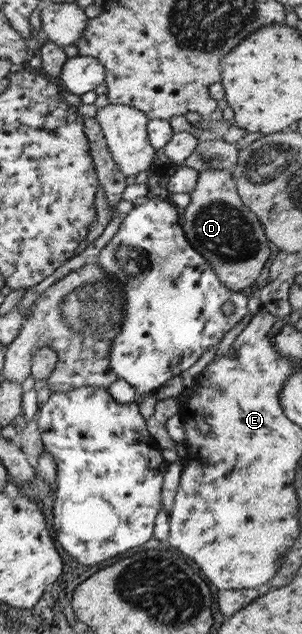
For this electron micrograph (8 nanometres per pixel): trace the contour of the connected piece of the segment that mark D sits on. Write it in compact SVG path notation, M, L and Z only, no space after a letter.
M205 169L197 176L195 187L188 193L189 204L179 211L177 225L183 230L189 245L197 250L208 262L209 267L218 280L230 290L245 290L255 283L260 272L263 270L265 261L272 255L272 246L269 244L264 229L258 217L240 200L236 190L236 183L231 172L224 169Z

